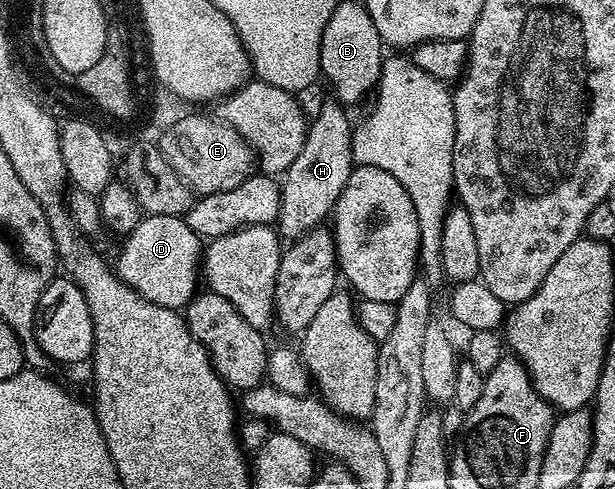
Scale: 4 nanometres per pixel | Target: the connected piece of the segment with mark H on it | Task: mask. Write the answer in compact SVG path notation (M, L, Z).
M334 98L324 101L315 118L309 121L302 152L285 171L280 191L279 216L276 226L286 240L300 238L308 230L319 227L333 213L338 196L354 169L352 160L353 125L347 109Z

